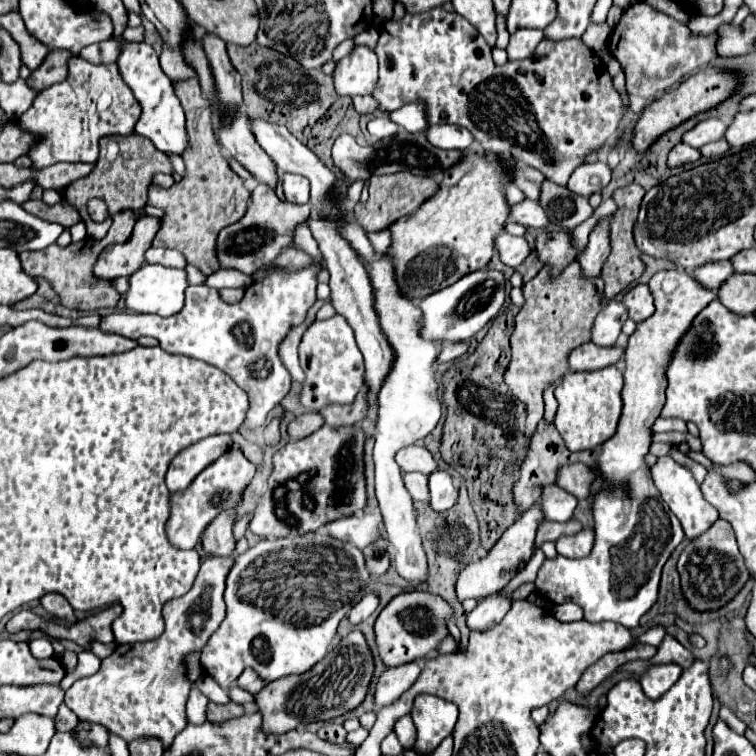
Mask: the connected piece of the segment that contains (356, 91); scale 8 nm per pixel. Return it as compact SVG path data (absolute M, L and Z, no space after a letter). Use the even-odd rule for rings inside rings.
M357 46L355 52L335 68L335 90L341 96L367 96L377 86L377 56L365 46Z

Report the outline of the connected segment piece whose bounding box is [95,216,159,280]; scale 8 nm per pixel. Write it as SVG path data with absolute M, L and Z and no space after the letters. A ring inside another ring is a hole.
M143 216L133 228L133 236L123 244L113 244L105 248L95 264L95 276L113 280L119 276L131 276L145 264L145 252L159 230L159 220Z

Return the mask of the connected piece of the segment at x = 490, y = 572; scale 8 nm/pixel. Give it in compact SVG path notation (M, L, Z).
M535 502L527 512L523 512L513 526L505 530L505 534L499 538L499 542L489 550L489 554L473 564L469 564L465 570L461 570L459 580L457 580L457 596L463 602L465 598L485 598L491 596L507 586L507 582L513 578L513 572L523 564L529 562L533 556L533 542L535 542L535 532L539 522L543 520L543 510L541 504Z

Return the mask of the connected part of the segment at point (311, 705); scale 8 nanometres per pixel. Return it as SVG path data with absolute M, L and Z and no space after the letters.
M359 630L349 632L347 642L345 644L339 642L335 648L331 648L327 656L311 670L273 680L255 696L255 704L263 712L263 730L283 734L295 730L297 726L335 720L355 710L367 696L373 670L375 670L373 654L367 646L363 632Z

